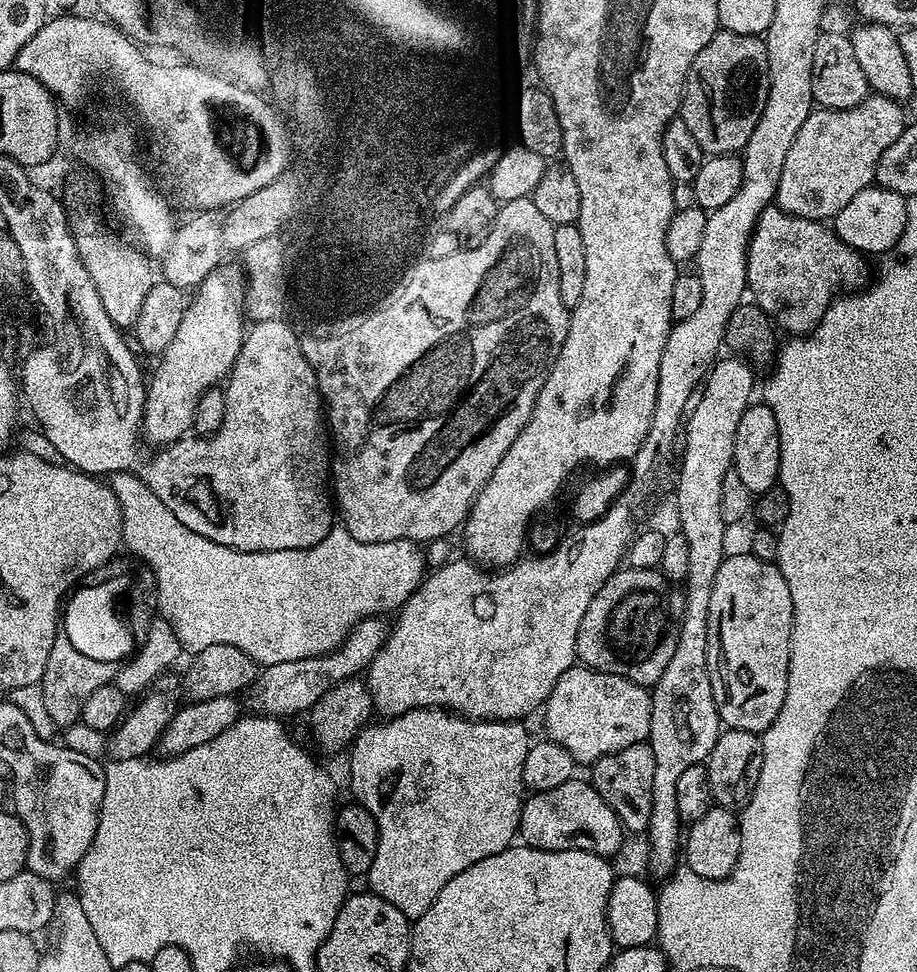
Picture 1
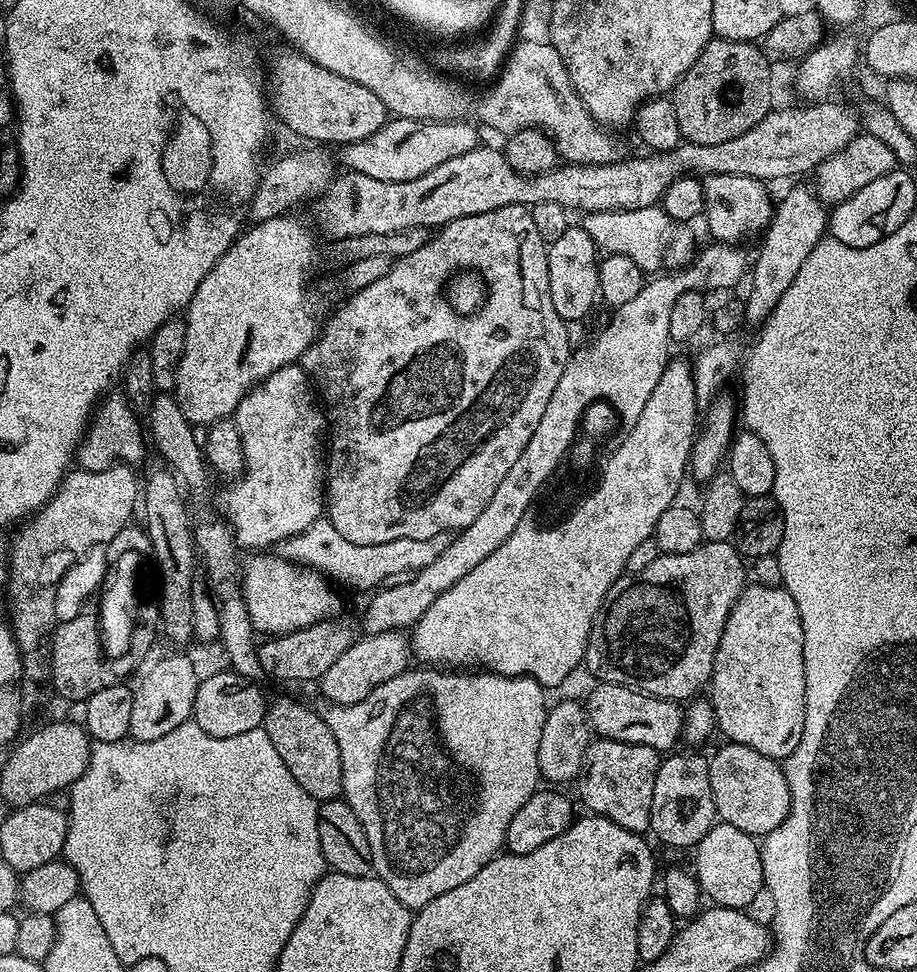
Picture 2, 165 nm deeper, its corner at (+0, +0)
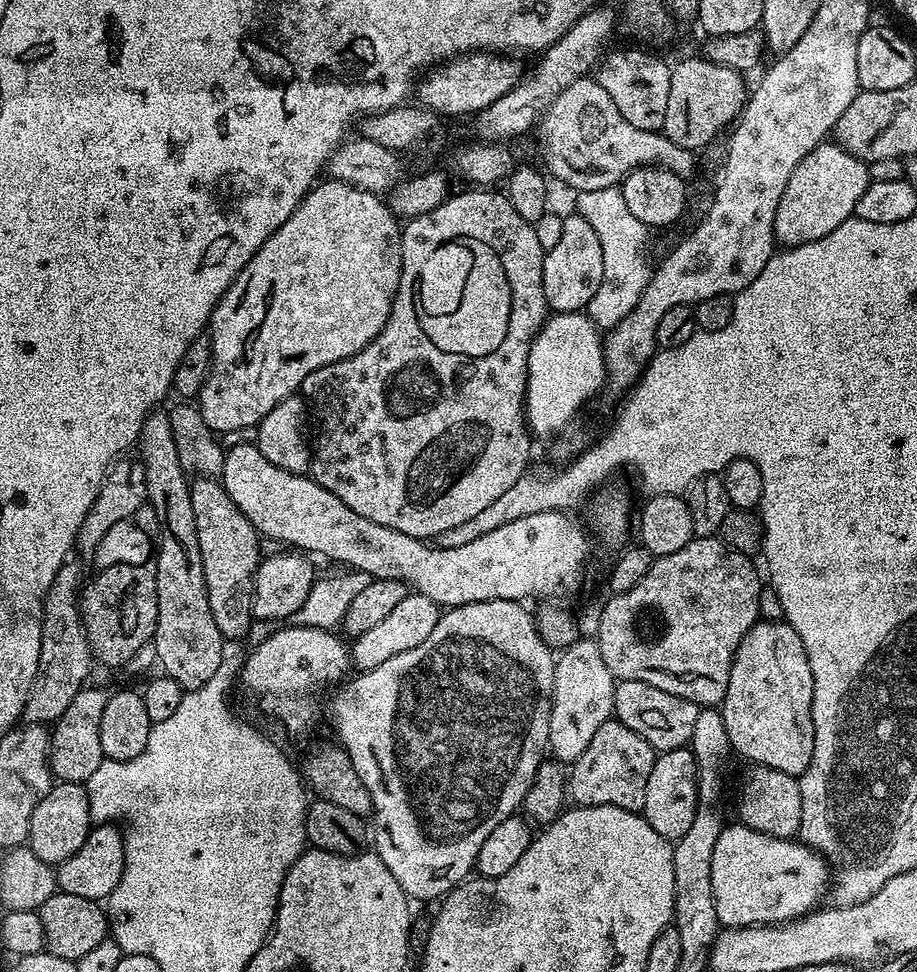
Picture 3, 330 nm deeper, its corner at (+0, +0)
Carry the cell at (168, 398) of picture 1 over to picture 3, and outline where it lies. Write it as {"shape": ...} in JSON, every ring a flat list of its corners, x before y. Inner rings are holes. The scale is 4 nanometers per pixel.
{"shape":[[324,178,313,187,311,192,304,195,304,201,293,210,290,218,274,230,270,238,246,262,246,266,236,275,234,282,222,294,212,312,210,335,212,337,212,365,208,377,200,390,198,407,202,418,216,434,221,432,240,432,243,428,255,429,257,424,278,406,288,396,299,393,302,382,306,382,306,374,326,366,330,362,338,362,342,358,350,358,358,350,362,350,386,326,386,318,390,318,392,303,398,290,400,271,402,270,402,250,400,249,401,221,388,207,387,203,377,193,358,190,358,186,350,186,341,180]]}

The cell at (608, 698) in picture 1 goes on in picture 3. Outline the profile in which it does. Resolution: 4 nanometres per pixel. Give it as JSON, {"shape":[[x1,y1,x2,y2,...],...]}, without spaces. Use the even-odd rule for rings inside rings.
{"shape":[[621,680,614,690,612,710,615,719,630,726,634,734,642,734,657,753,683,748,691,741,700,709,701,705,678,698,678,694,666,694,666,690,658,690,658,686,637,680]]}

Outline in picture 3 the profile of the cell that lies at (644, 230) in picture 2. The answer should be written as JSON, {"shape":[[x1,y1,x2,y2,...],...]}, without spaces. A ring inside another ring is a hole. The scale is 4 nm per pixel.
{"shape":[[619,187,605,188,603,190,582,191,575,195,577,215,586,218,598,235,598,242,602,247,603,278,604,283,598,288,586,309,589,318,597,327,603,327,604,320,600,317,600,308,608,304,608,328,613,328,632,313,638,304,642,290,648,285,652,270,646,262,644,248,650,235,648,226,639,222,626,205]]}

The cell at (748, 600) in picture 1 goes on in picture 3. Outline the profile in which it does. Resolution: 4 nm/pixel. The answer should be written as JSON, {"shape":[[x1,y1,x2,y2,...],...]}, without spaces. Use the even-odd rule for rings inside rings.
{"shape":[[761,619,756,625,747,632,734,654,734,662,730,670,730,682,726,686,724,703,720,708,722,718,726,722,726,734,730,734,733,753,737,757,745,756,752,764,770,766,774,770,782,770,786,774,797,778,804,775,804,771,810,766,810,758,814,758,814,718,812,717,812,695,814,694,814,682,812,681,812,671,810,662,806,658,806,646,802,646,802,638,798,630,794,630,783,619,778,621,768,621]]}

